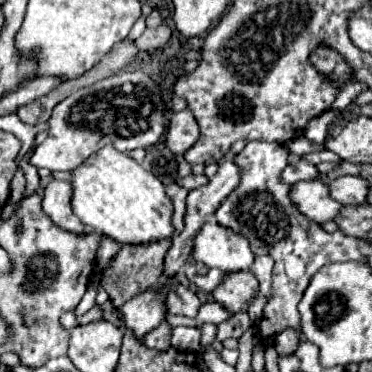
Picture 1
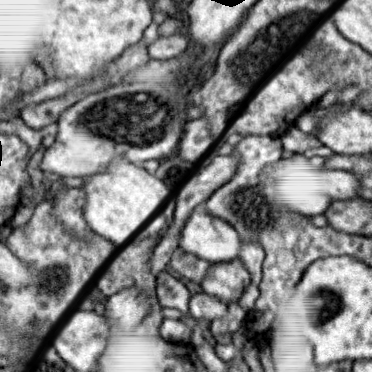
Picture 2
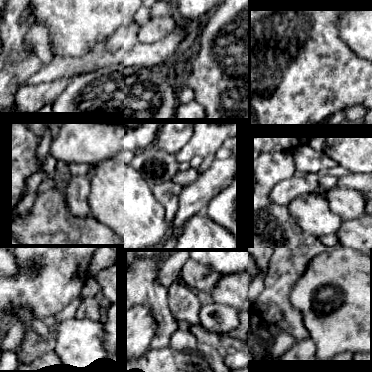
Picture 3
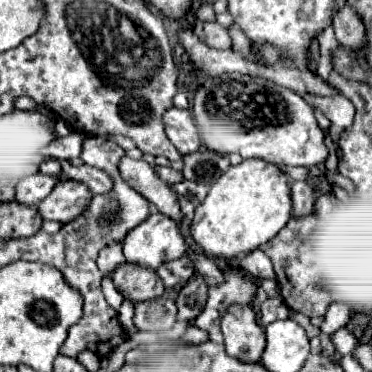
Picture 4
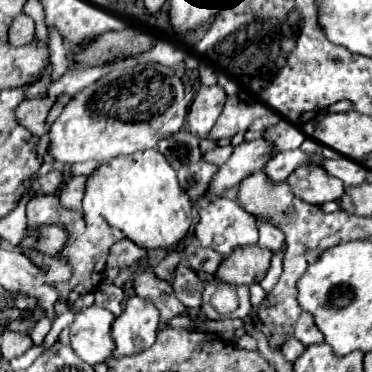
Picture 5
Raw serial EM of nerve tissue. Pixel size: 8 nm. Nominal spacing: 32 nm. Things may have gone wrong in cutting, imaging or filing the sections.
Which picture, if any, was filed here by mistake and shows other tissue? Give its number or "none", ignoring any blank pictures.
none

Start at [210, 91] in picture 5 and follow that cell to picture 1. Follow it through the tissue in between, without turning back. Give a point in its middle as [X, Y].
[184, 131]

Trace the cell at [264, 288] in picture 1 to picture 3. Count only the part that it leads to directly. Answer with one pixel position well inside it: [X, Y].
[261, 249]

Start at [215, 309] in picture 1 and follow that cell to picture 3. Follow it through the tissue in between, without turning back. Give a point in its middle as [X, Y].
[219, 319]

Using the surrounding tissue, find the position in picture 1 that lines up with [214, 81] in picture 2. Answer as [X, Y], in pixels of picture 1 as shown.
[201, 71]

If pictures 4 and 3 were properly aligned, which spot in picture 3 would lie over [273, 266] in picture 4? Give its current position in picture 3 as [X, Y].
[89, 263]

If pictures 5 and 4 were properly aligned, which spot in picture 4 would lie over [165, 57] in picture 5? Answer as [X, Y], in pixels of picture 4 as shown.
[212, 67]

